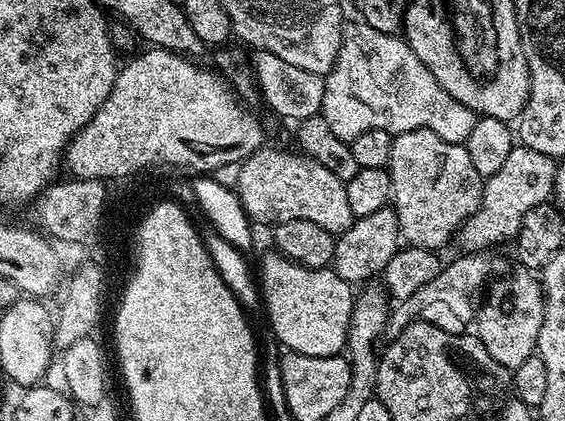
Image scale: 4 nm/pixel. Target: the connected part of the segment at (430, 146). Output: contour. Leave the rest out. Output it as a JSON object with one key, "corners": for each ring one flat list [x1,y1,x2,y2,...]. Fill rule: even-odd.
{"corners":[[427,129,399,133,392,143,388,172,392,206,406,245,441,250,441,245,451,244,463,223,478,210,484,179,472,164,465,144,448,143]]}

